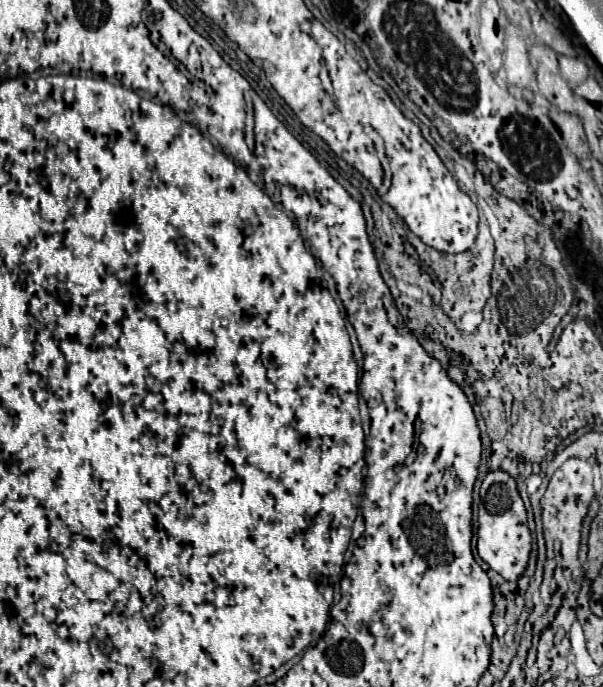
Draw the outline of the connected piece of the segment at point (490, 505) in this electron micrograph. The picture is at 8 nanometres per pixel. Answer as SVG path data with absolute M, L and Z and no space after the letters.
M504 470L488 472L480 488L480 506L478 506L476 548L478 548L480 558L502 578L516 580L528 564L530 544L532 544L532 536L526 522L526 508L516 490L516 480Z

